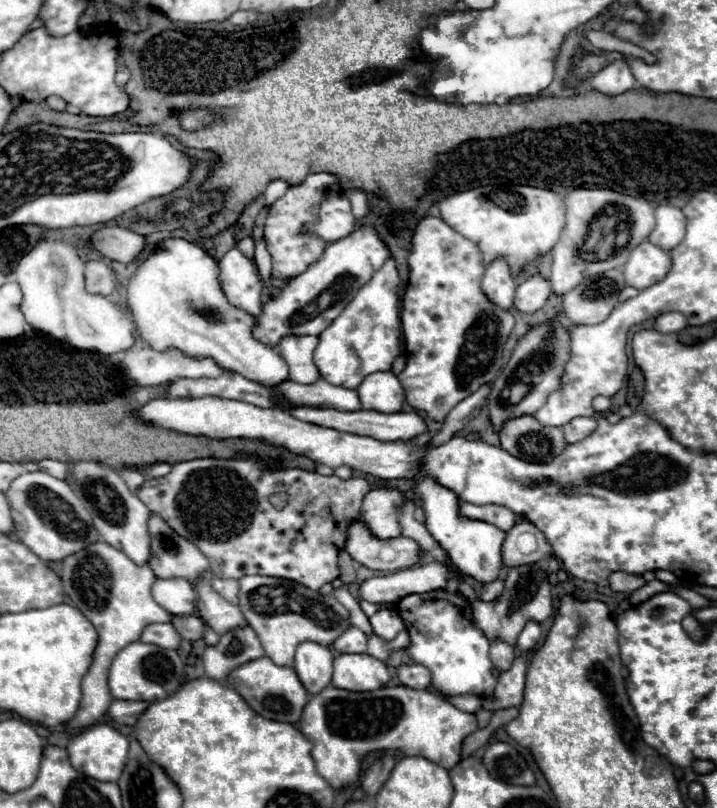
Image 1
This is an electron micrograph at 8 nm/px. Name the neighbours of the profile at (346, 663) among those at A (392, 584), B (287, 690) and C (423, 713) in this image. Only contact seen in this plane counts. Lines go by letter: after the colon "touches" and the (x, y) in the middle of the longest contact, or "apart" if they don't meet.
A: apart
B: apart
C: touches (358, 691)

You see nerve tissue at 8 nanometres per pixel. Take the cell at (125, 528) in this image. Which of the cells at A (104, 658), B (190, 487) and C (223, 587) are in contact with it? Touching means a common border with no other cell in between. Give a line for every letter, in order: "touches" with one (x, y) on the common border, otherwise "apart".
A: touches (123, 553)
B: touches (143, 503)
C: apart

